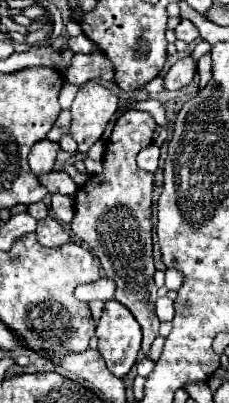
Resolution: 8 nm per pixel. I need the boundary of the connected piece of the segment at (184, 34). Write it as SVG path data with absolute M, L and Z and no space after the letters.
M181 19L181 23L177 25L175 33L177 33L177 39L181 39L181 41L185 41L185 43L189 43L189 45L199 39L197 27L195 27L191 21L187 21L187 19Z

